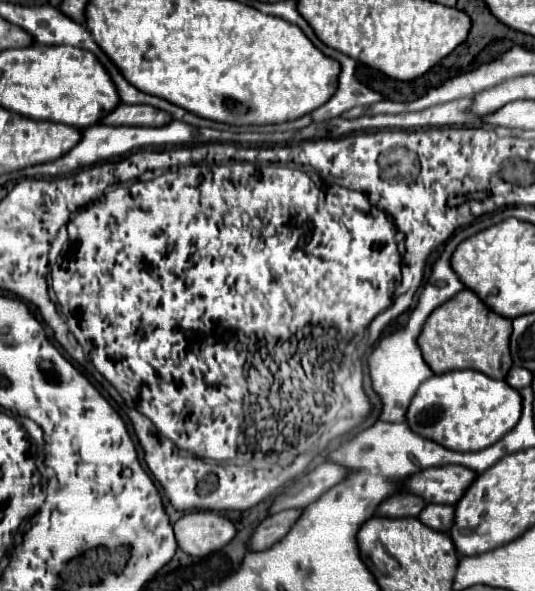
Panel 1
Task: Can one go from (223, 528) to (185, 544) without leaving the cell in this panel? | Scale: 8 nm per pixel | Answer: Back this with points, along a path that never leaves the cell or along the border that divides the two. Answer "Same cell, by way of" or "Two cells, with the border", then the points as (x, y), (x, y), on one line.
Same cell, by way of (203, 527)

